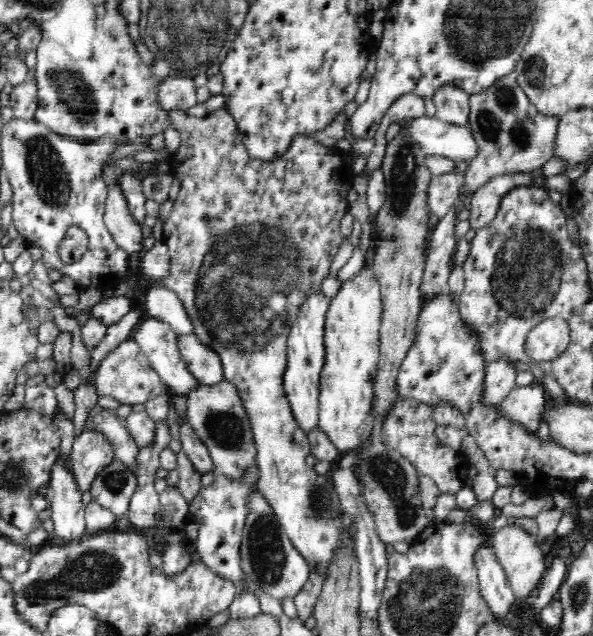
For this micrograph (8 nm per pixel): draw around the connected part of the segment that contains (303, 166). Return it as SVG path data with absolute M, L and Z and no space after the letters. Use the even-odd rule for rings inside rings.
M225 108L211 111L206 116L196 116L185 110L176 109L170 110L167 117L170 118L170 127L180 132L180 147L171 156L172 162L168 175L179 179L181 186L177 198L173 201L169 216L163 221L162 241L168 246L171 268L168 275L158 281L157 285L163 285L177 293L178 299L182 300L194 326L194 334L198 336L198 339L201 339L202 343L206 344L206 347L213 348L221 356L225 381L232 383L238 389L251 424L257 450L254 460L259 473L257 489L262 492L263 498L270 505L281 529L288 534L293 546L305 556L309 565L313 565L317 569L317 573L321 573L321 576L325 579L327 577L327 563L331 560L335 545L338 544L339 531L345 530L346 526L351 529L351 522L343 514L339 496L334 490L329 475L320 475L314 470L317 459L312 455L307 433L298 426L297 420L292 414L290 403L285 395L283 378L287 365L287 336L290 335L290 325L297 314L299 303L308 292L321 287L323 278L329 273L331 261L338 253L343 241L342 234L340 234L340 219L348 212L349 204L348 202L340 203L340 195L336 193L334 183L332 183L332 171L336 167L340 167L340 163L344 163L344 161L336 163L336 159L341 157L334 155L334 148L328 149L316 137L306 135L294 135L286 153L279 156L278 161L272 161L272 163L268 163L268 160L260 161L260 159L252 161L253 157L249 155L246 146L241 142L238 126L233 115L230 115L230 112Z

